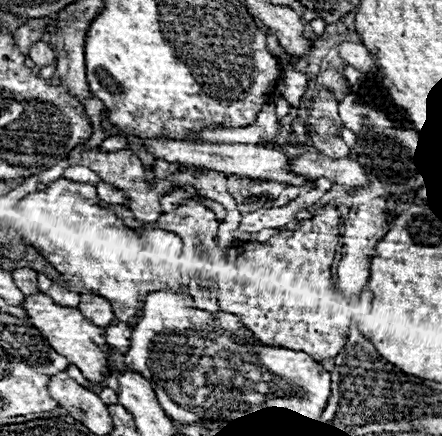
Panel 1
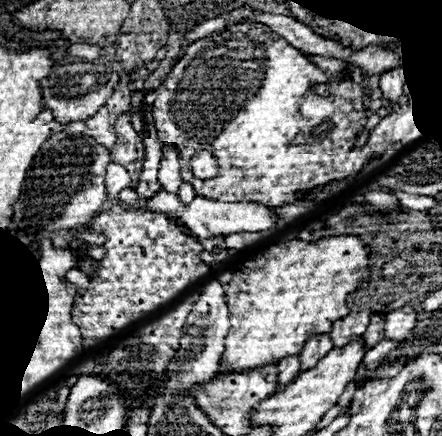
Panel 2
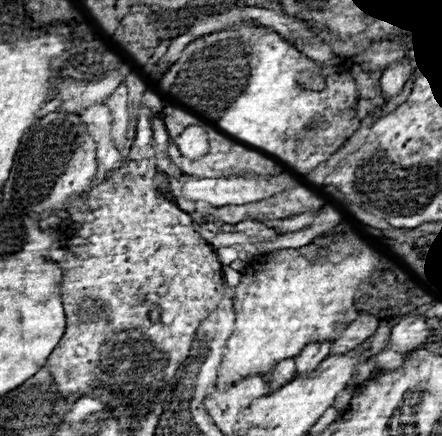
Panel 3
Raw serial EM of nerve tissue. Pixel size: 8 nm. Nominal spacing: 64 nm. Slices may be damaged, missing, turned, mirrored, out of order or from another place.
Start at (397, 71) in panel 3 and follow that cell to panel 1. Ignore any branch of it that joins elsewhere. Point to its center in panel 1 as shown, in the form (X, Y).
(41, 54)

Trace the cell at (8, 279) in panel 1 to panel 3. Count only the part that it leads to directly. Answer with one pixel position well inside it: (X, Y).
(405, 337)

